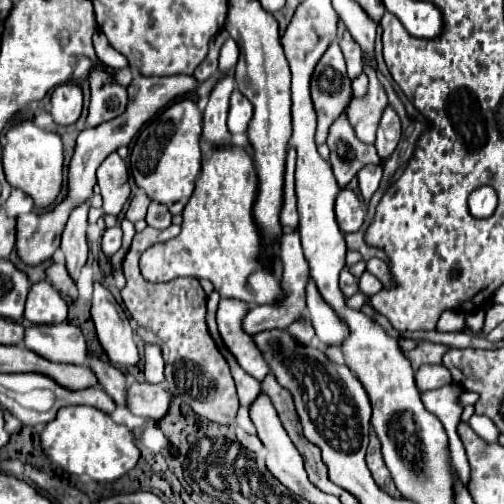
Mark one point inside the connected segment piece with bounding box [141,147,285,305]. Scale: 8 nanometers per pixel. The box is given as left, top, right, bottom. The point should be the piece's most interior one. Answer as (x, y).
(220, 241)

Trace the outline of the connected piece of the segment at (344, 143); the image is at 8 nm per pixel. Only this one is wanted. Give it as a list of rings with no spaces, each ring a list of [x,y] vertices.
[[[341,115],[339,121],[333,123],[333,129],[329,131],[329,139],[327,145],[331,149],[331,157],[329,163],[333,167],[337,185],[341,189],[345,189],[349,185],[349,181],[369,163],[373,165],[381,165],[381,159],[377,157],[377,151],[373,145],[361,143],[355,133],[353,127],[347,121],[347,115]]]

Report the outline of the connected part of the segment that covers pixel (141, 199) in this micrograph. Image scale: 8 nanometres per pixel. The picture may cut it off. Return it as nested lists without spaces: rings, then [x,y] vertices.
[[[139,191],[139,193],[131,199],[131,205],[129,205],[129,209],[127,209],[127,219],[133,221],[133,223],[139,221],[139,219],[145,219],[149,203],[151,203],[151,199],[149,199],[143,191]]]

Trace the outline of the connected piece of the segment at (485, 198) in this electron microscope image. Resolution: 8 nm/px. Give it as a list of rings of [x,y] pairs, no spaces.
[[[479,187],[469,195],[469,211],[477,219],[485,219],[495,213],[497,195],[493,187]]]

